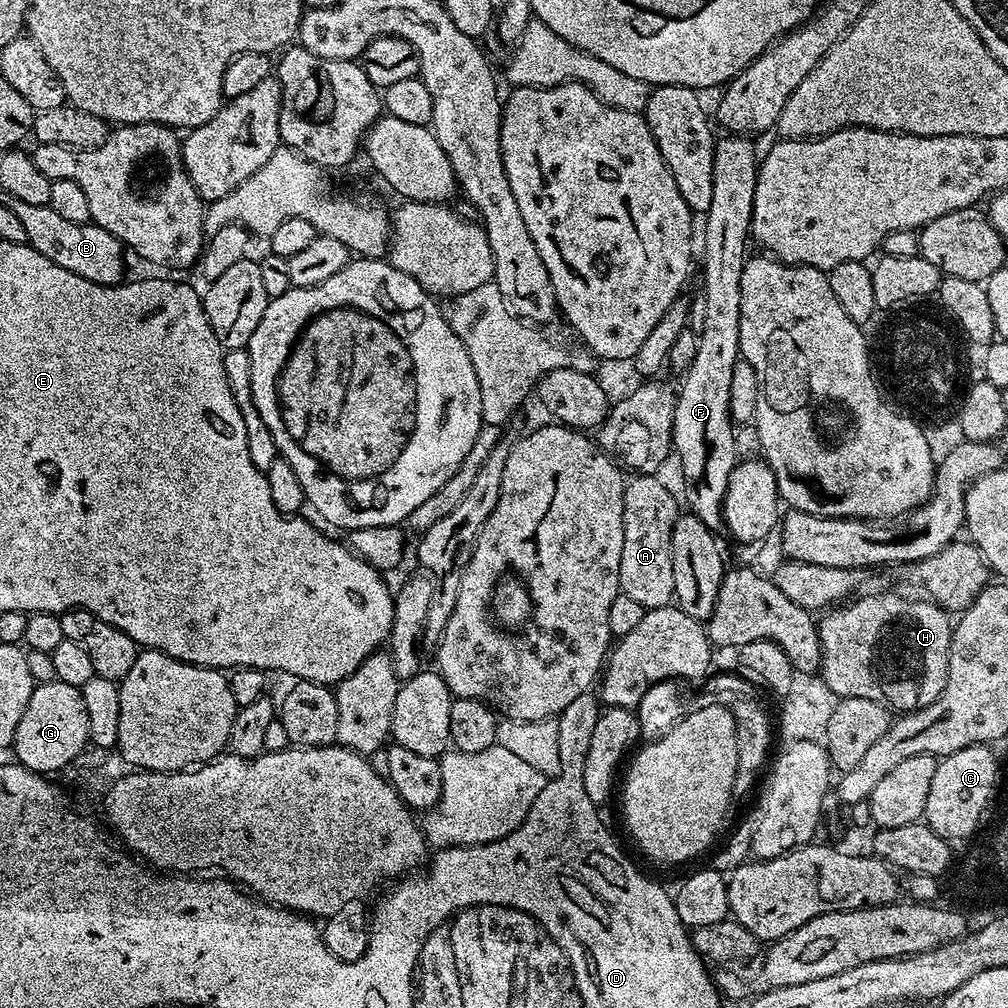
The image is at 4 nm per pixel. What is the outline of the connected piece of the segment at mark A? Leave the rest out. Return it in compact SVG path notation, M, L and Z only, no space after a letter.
M636 474L625 483L622 510L622 562L620 563L621 593L644 609L671 605L674 597L672 569L672 527L678 515L672 492L652 474Z

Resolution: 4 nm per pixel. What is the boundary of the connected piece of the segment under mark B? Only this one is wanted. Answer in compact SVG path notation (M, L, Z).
M5 195L2 202L10 210L14 210L14 214L18 214L22 227L26 229L28 245L41 252L46 258L50 258L50 262L62 266L62 270L70 270L95 284L109 286L119 285L125 279L124 255L126 255L126 249L118 237L110 234L110 230L91 222L72 224L66 218L62 218L62 214L58 214L58 210L54 210L48 204L30 206L9 195Z

